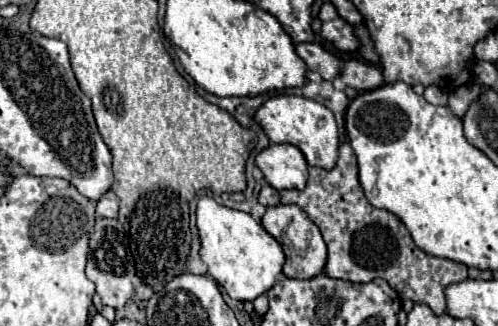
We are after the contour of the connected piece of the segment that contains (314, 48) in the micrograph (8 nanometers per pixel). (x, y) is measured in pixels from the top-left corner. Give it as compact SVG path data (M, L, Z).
M307 43L307 45L295 45L295 49L297 55L307 63L307 67L311 71L317 71L325 81L333 81L335 77L339 77L341 61L329 51L325 51L321 45Z

